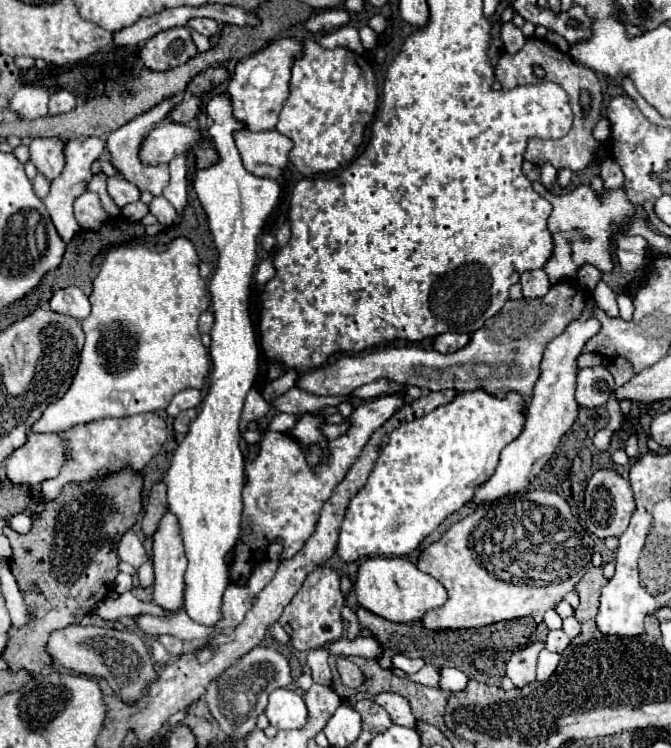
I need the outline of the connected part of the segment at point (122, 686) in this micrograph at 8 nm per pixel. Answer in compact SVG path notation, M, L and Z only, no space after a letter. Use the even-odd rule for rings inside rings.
M70 624L50 634L46 652L52 656L56 664L60 664L66 670L108 680L116 696L124 702L130 702L130 698L138 698L138 694L142 694L142 690L146 690L146 686L158 676L154 674L152 658L144 640L128 630L118 632L112 628Z

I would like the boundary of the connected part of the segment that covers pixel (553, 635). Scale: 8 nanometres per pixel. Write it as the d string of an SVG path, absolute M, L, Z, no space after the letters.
M552 630L546 636L546 650L550 652L564 652L568 644L570 644L570 638L562 630Z

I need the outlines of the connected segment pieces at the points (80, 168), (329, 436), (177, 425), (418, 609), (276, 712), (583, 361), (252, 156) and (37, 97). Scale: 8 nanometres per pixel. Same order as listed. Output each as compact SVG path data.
M88 138L86 142L76 142L76 140L70 140L66 144L66 168L64 172L52 182L52 188L50 188L50 194L44 198L44 204L48 208L48 214L58 230L58 236L64 240L64 242L70 242L74 238L74 234L80 230L74 214L72 214L72 204L74 200L84 192L82 186L86 186L86 178L90 178L92 170L92 162L98 160L98 154L102 154L104 150L104 142L100 138Z
M322 422L320 430L322 430L326 440L334 440L334 438L338 438L346 432L346 426L348 426L348 422L344 422L344 424L326 424L326 422Z
M184 410L182 414L178 414L176 418L174 418L174 430L178 432L178 434L186 434L186 430L188 430L188 426L190 426L190 422L196 418L196 410Z
M368 558L358 568L356 598L366 610L390 620L390 622L414 622L422 620L428 610L440 608L446 600L446 588L430 574L416 568L408 558Z
M278 688L270 694L266 716L276 728L300 730L308 722L308 708L298 692L290 688Z
M582 354L580 358L578 358L578 370L582 370L582 368L588 368L588 366L598 366L598 364L604 364L604 358L602 356L598 356L598 354Z
M238 128L234 130L234 140L244 168L254 176L276 180L288 164L292 142L276 130L252 132L248 128Z
M24 84L14 92L14 96L10 100L10 110L14 114L18 114L20 118L46 116L48 114L48 96L50 96L48 88Z

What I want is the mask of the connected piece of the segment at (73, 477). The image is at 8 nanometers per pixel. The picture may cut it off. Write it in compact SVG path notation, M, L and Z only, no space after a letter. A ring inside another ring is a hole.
M154 412L128 418L104 418L74 426L72 430L62 432L62 438L66 440L68 462L62 466L58 478L40 484L40 492L46 500L56 500L66 482L84 482L96 474L108 474L128 466L132 466L132 470L142 470L166 442L166 422Z

